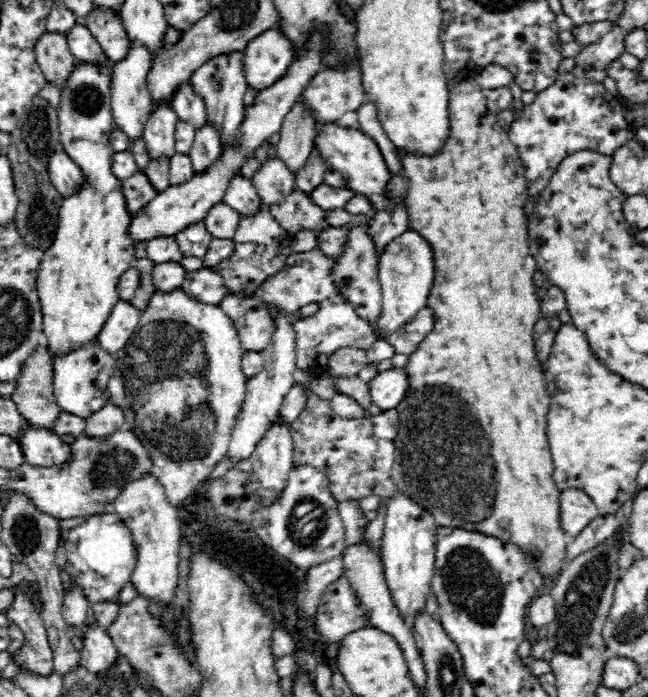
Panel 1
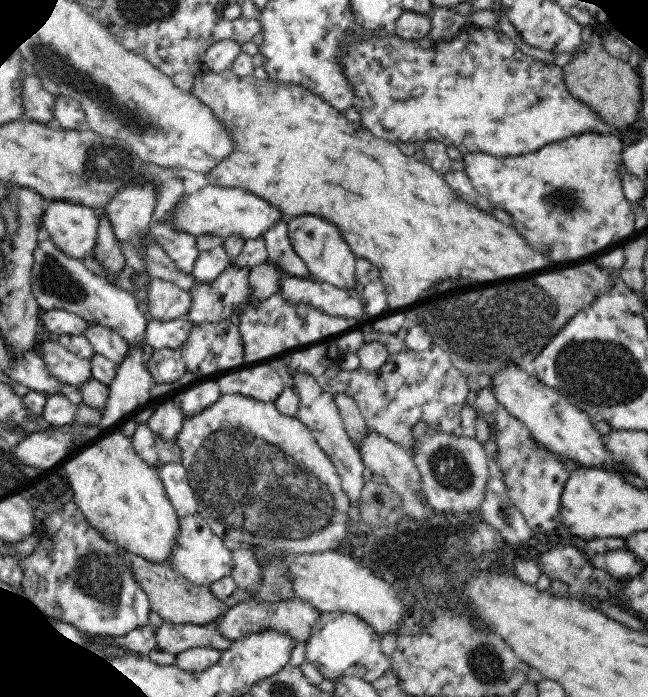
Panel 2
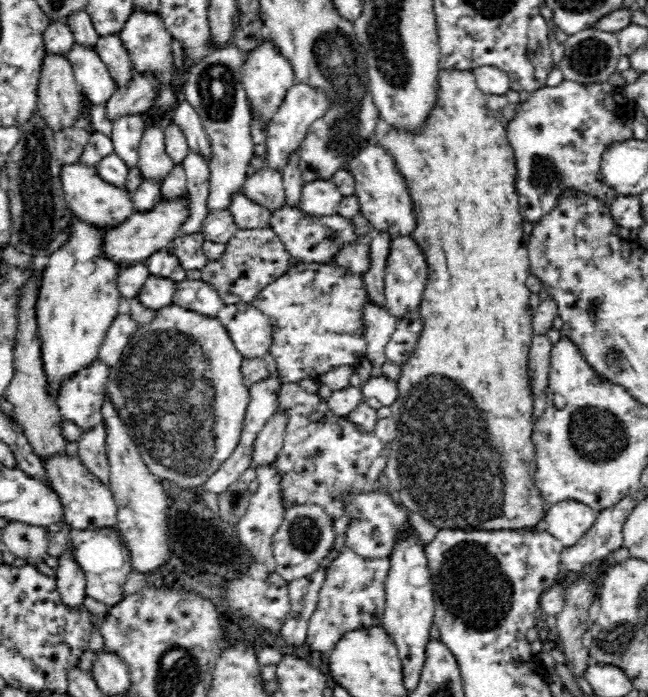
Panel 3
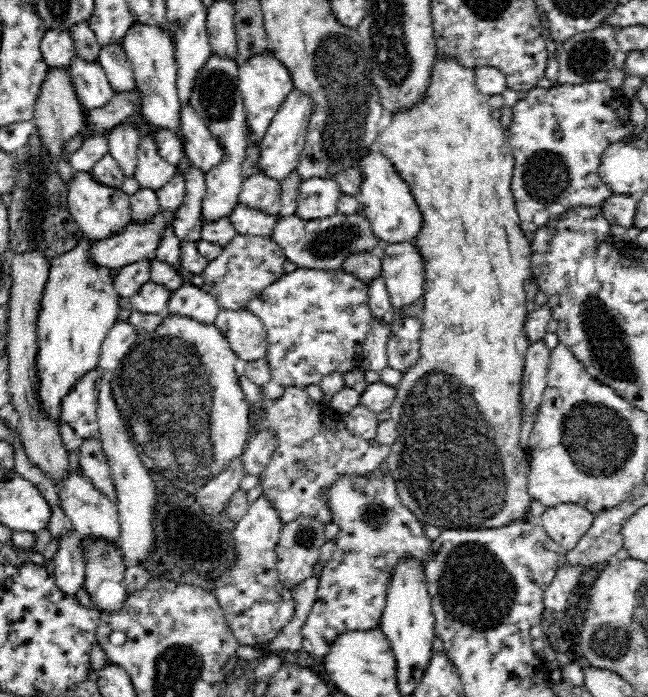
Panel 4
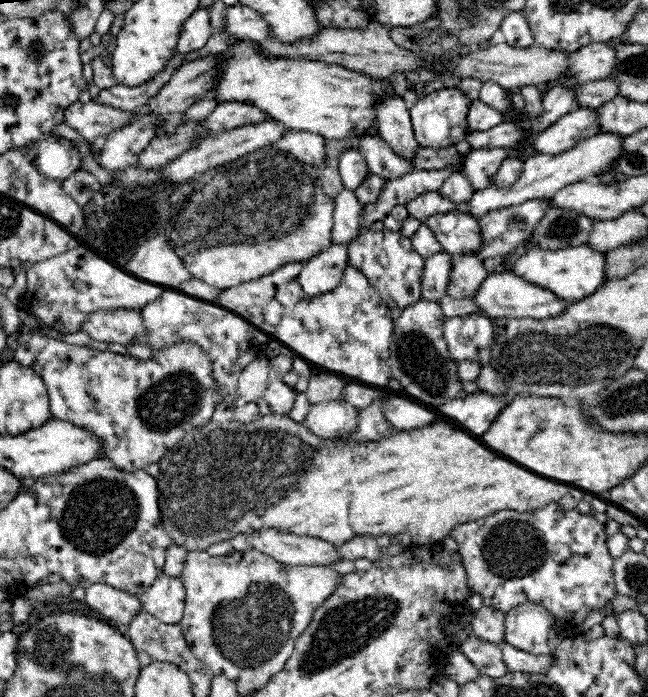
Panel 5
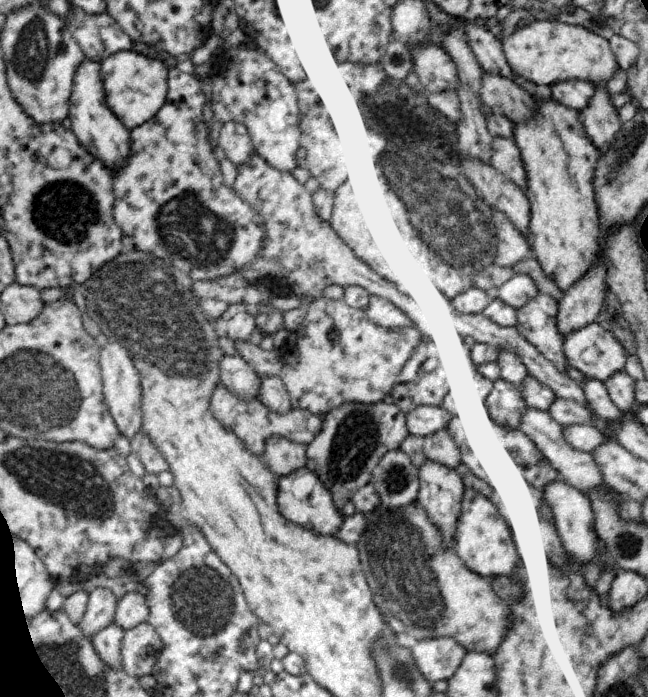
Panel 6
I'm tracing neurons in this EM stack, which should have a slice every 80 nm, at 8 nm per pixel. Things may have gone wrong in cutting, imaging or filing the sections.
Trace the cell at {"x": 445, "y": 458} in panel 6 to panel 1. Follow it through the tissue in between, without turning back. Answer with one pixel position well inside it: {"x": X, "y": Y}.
{"x": 274, "y": 181}

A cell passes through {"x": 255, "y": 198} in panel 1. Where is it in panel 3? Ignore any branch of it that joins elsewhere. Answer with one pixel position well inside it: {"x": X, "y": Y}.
{"x": 248, "y": 216}

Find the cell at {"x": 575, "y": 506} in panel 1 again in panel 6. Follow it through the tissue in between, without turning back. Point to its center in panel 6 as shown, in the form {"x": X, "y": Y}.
{"x": 19, "y": 304}

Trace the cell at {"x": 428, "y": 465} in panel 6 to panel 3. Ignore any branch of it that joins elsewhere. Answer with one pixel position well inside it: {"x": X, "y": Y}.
{"x": 286, "y": 133}

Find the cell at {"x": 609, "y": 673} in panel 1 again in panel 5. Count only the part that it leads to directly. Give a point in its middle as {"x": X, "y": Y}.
{"x": 1, "y": 653}

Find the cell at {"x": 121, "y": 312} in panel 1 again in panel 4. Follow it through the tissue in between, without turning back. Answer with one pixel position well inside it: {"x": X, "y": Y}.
{"x": 121, "y": 339}

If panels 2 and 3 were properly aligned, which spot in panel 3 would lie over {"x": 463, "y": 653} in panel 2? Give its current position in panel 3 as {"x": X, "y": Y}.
{"x": 171, "y": 652}

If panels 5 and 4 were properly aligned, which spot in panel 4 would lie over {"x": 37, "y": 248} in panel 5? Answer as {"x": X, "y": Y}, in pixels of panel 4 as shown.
{"x": 212, "y": 633}

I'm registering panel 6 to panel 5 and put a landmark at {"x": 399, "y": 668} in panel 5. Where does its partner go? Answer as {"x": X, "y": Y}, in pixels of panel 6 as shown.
{"x": 54, "y": 546}

